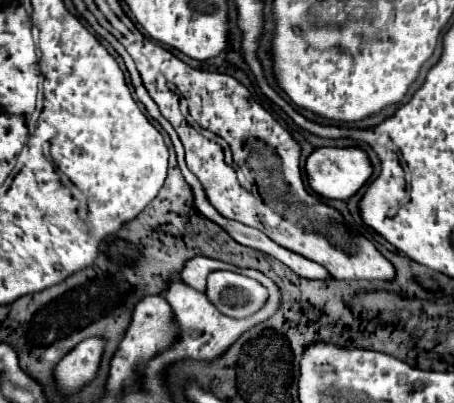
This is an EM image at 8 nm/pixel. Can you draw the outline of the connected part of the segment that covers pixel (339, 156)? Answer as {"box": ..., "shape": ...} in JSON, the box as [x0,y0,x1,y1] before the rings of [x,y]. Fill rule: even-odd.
{"box":[305,147,373,199],"shape":[[[319,147],[309,155],[305,171],[315,193],[329,199],[349,199],[369,181],[373,175],[373,165],[369,161],[369,155],[359,147]]]}

